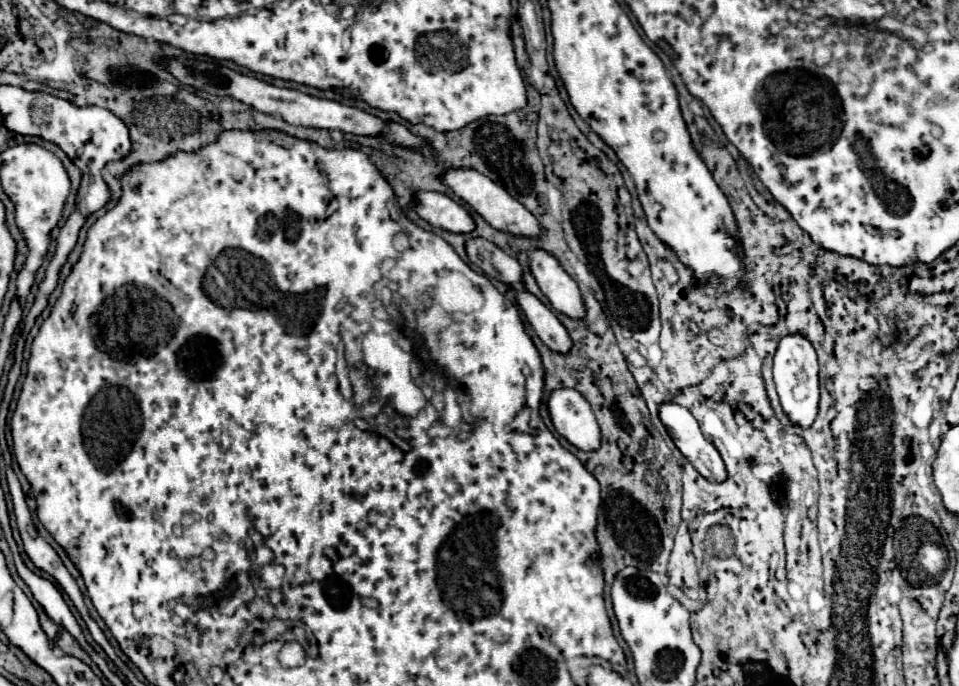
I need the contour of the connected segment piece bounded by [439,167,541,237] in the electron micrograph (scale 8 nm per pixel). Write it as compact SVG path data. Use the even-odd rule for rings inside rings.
M449 167L443 171L443 175L439 179L447 187L451 187L451 191L459 199L463 199L469 207L473 207L491 227L513 233L513 235L523 235L523 237L535 237L541 233L537 219L517 199L511 199L511 195L507 195L507 191L503 191L503 187L499 187L499 183L487 179L485 175L479 175L479 171L467 169L467 167L459 167L459 169Z

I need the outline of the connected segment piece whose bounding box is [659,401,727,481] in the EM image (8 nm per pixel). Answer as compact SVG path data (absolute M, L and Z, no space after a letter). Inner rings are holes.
M663 401L659 403L659 417L673 439L675 447L689 459L689 463L705 477L715 481L725 481L727 471L723 465L721 455L717 449L705 441L695 417L689 413L689 409L673 403Z

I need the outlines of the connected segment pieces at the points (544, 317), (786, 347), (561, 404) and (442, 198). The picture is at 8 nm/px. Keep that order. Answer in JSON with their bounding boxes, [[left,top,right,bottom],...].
[[515,289,571,353],[773,333,819,427],[547,389,601,451],[415,191,475,233]]

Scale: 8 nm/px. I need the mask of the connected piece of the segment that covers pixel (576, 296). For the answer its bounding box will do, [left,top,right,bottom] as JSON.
[531,249,585,317]

